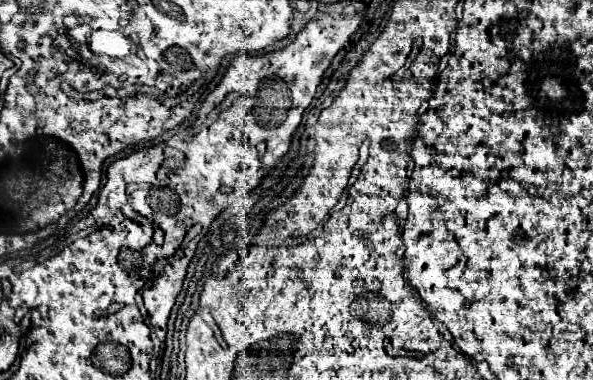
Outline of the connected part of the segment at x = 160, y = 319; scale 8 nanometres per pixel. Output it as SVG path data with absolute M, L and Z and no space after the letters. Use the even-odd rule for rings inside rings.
M202 233L184 248L184 256L180 260L172 260L162 272L160 276L152 282L152 286L148 290L142 292L144 296L144 306L150 314L150 322L156 330L156 336L164 341L167 334L167 323L170 316L170 310L176 302L176 296L182 290L183 280L187 273L195 250L197 248L198 238L202 238Z

